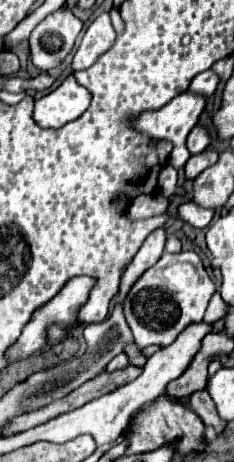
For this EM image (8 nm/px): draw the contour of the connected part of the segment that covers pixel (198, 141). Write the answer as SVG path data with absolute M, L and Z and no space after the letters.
M197 124L197 126L191 130L191 134L187 136L187 148L189 148L191 154L203 152L209 144L211 144L211 136L209 136L207 128L201 126L201 124Z

